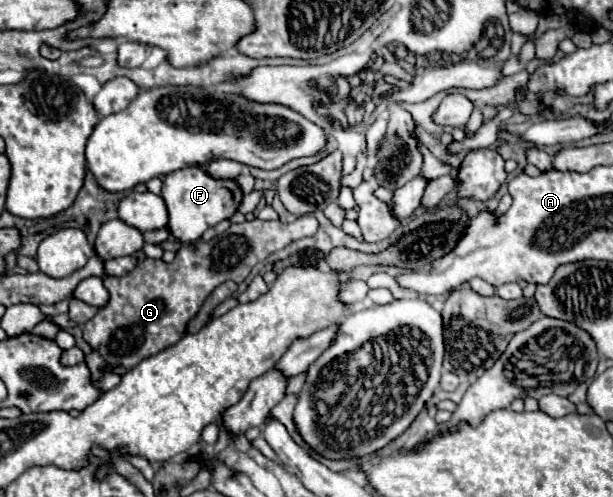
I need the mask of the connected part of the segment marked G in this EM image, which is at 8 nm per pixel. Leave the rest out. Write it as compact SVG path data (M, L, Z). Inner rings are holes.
M300 216L292 224L284 224L280 220L264 222L264 220L254 218L252 222L232 224L226 232L214 236L208 244L194 242L190 246L182 246L172 264L166 264L162 260L144 258L142 262L136 264L136 270L128 272L126 276L120 276L120 278L108 276L108 278L104 278L104 288L108 290L110 300L106 302L104 308L100 308L100 312L92 320L88 320L84 324L84 340L110 366L114 366L114 368L134 368L144 358L150 358L152 354L158 354L160 350L166 350L168 346L174 346L186 334L188 320L200 310L206 296L218 284L222 284L226 280L234 280L236 284L242 282L258 262L266 260L272 252L282 250L284 246L288 246L294 240L302 240L306 236L312 236L316 232L316 226L318 226L318 222L312 216Z

